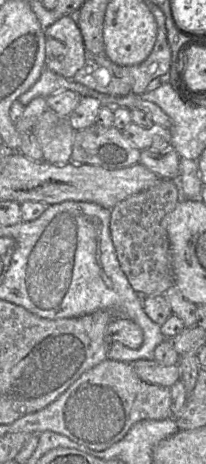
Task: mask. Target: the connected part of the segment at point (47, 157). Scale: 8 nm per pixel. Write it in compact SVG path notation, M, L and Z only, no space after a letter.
M50 108L39 117L32 130L43 151L43 160L56 165L65 165L71 162L76 132L68 117L60 116Z

